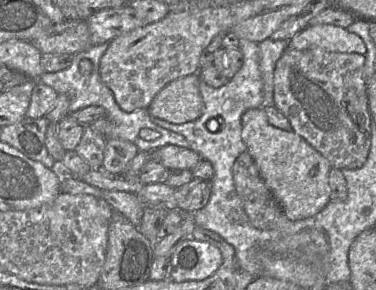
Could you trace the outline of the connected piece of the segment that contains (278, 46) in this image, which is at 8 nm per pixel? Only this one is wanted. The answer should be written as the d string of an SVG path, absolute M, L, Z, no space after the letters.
M267 38L259 43L260 71L263 82L262 106L274 106L274 69L289 40Z

